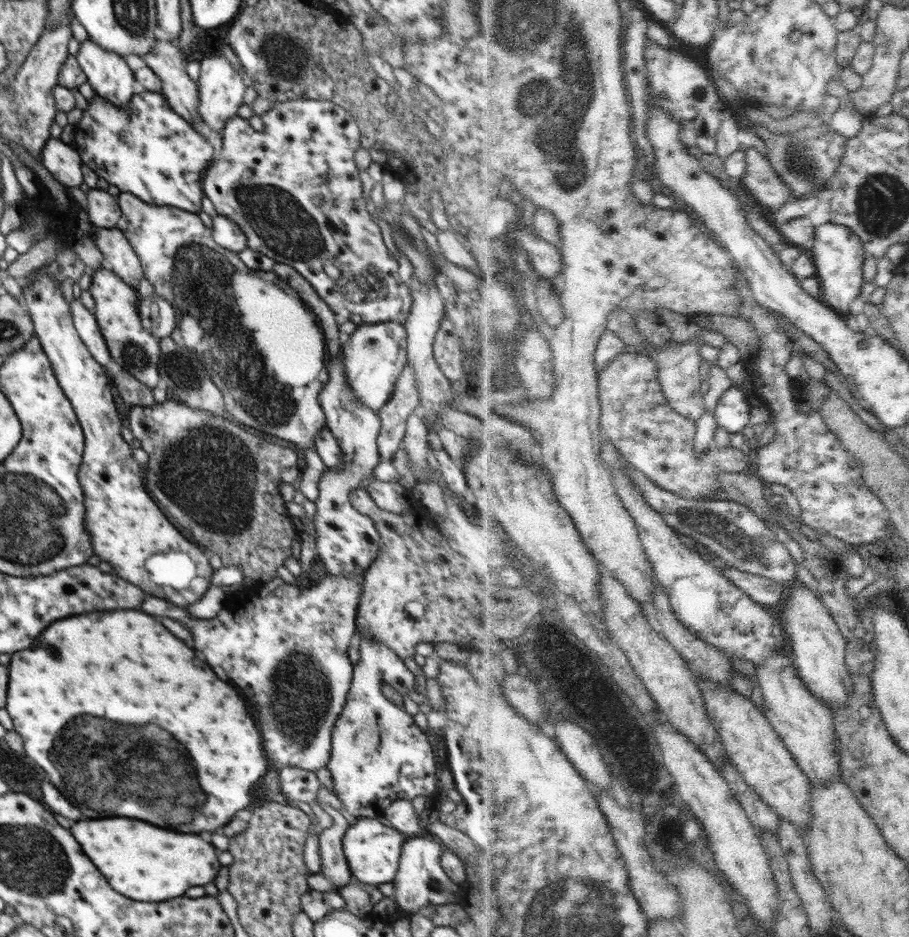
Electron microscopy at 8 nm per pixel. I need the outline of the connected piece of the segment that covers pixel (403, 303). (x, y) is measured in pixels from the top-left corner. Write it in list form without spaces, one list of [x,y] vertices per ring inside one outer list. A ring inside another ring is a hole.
[[[298,97],[297,99],[278,102],[270,110],[261,113],[260,116],[264,124],[262,131],[256,131],[245,118],[238,116],[232,117],[222,130],[223,147],[220,158],[213,160],[205,170],[202,181],[203,193],[212,201],[218,215],[225,216],[238,224],[242,232],[246,235],[248,248],[258,251],[260,254],[266,254],[268,258],[272,258],[276,263],[287,265],[296,271],[298,275],[301,275],[314,288],[318,297],[323,302],[326,302],[326,305],[335,314],[344,316],[346,320],[354,322],[358,326],[382,321],[394,321],[404,325],[410,312],[411,303],[413,302],[411,292],[400,279],[397,258],[386,247],[374,215],[370,215],[366,210],[362,192],[362,181],[360,181],[360,175],[358,175],[359,168],[354,160],[356,151],[361,146],[360,130],[358,130],[356,121],[352,118],[350,112],[346,112],[344,108],[329,100],[303,99]],[[315,196],[323,198],[324,203],[322,205],[316,205],[312,201],[312,198]]]

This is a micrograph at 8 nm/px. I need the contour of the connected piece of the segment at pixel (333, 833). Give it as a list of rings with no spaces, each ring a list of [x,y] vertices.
[[[320,803],[320,807],[334,819],[330,828],[318,834],[320,873],[336,887],[348,885],[353,874],[343,851],[343,836],[351,822],[328,804]]]

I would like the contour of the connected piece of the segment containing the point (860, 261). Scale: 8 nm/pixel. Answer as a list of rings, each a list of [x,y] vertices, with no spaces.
[[[830,220],[817,227],[816,246],[811,250],[824,287],[824,301],[844,316],[850,316],[850,304],[862,295],[866,285],[864,261],[868,257],[865,242],[849,226]]]

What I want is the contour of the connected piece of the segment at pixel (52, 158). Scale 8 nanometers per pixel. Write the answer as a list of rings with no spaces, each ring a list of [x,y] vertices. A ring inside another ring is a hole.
[[[50,137],[44,145],[42,156],[42,164],[51,172],[53,177],[64,187],[79,187],[83,183],[82,168],[83,160],[74,147],[62,142],[59,138]]]

